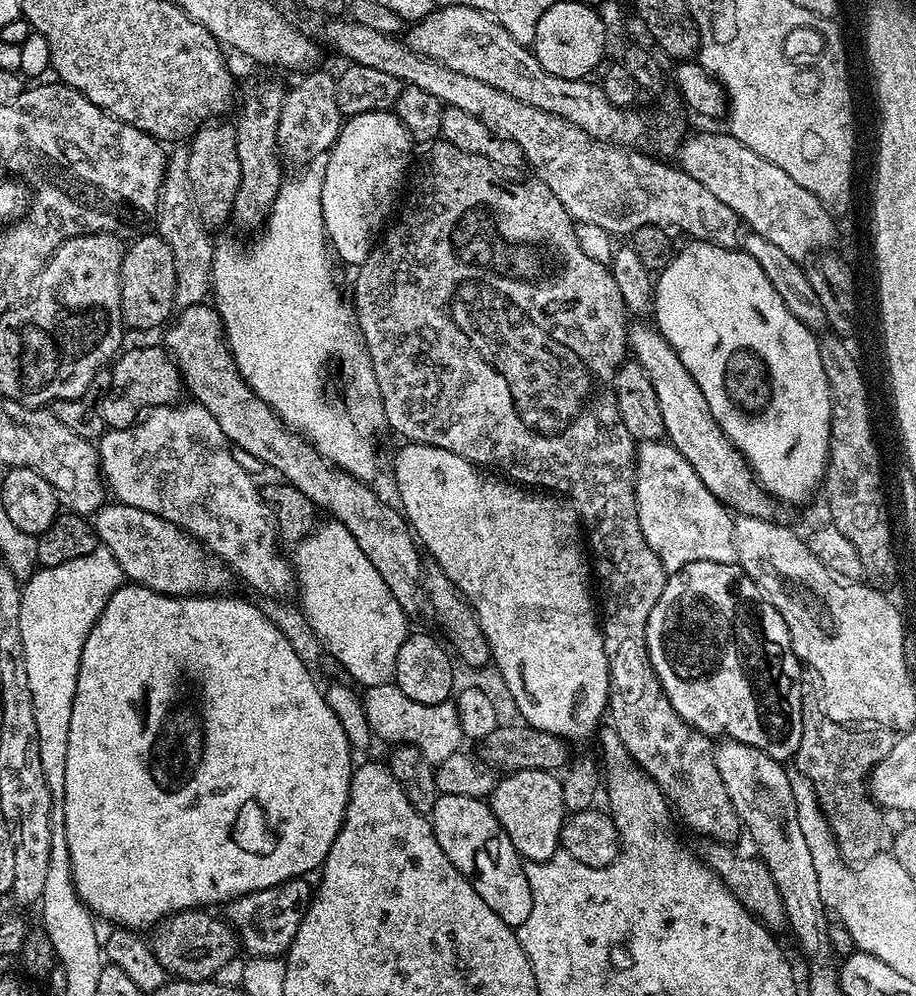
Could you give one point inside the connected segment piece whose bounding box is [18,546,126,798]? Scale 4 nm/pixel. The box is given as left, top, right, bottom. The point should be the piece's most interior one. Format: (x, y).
(59, 606)

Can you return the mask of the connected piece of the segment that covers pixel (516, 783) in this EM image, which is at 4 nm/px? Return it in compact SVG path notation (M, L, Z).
M518 770L497 779L490 807L502 830L514 842L518 854L528 862L549 860L560 848L560 831L566 819L561 777L546 770Z

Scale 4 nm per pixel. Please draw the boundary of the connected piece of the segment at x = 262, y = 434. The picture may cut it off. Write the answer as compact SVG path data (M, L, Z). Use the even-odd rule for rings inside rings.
M205 302L179 309L166 331L168 333L162 344L180 372L187 395L192 395L189 397L195 403L214 414L214 422L222 426L222 434L226 434L229 444L239 449L245 457L253 456L269 464L274 471L281 472L284 475L281 477L302 490L302 494L306 494L306 498L310 498L317 509L324 511L325 508L331 519L346 526L346 530L354 534L354 542L362 546L362 554L366 554L374 570L382 574L382 582L386 582L390 594L400 603L405 613L412 614L419 604L421 607L422 552L415 535L409 529L408 521L395 507L392 509L390 505L383 504L376 497L372 486L340 471L318 455L300 433L287 428L272 407L252 393L237 370L232 353L228 351L224 323L215 307Z

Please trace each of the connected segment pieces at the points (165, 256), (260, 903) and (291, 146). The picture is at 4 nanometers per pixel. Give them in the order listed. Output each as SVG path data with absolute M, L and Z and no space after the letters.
M140 234L127 245L120 271L120 293L125 325L132 328L156 328L173 319L176 308L174 250L159 234Z
M304 878L287 880L278 886L270 886L266 890L251 892L245 896L239 896L237 900L230 900L226 905L227 923L232 925L233 932L236 933L239 943L248 951L249 957L253 956L279 956L283 957L288 951L288 947L294 942L294 934L298 934L298 926L302 926L302 918L306 914L308 905L314 899L313 885L308 885L309 881Z
M312 70L299 77L293 88L284 93L278 118L278 138L276 147L285 157L292 160L307 161L309 158L320 158L334 146L340 133L342 117L336 101L336 76L333 73Z

